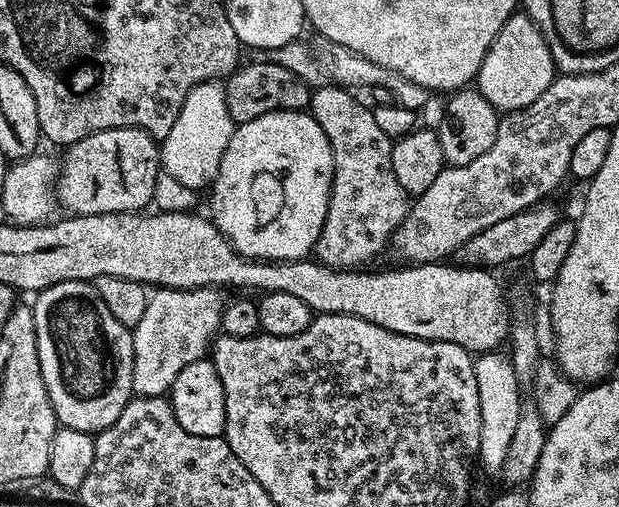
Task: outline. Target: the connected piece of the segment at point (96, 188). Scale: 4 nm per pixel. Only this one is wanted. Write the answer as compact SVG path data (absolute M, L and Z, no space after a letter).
M109 129L108 131L96 131L84 139L80 139L76 144L69 146L65 150L66 158L63 156L60 161L60 176L56 186L56 201L59 206L62 205L70 215L87 217L88 215L104 215L105 213L137 213L145 210L153 202L154 192L156 191L156 181L160 172L160 145L148 131L139 129Z

